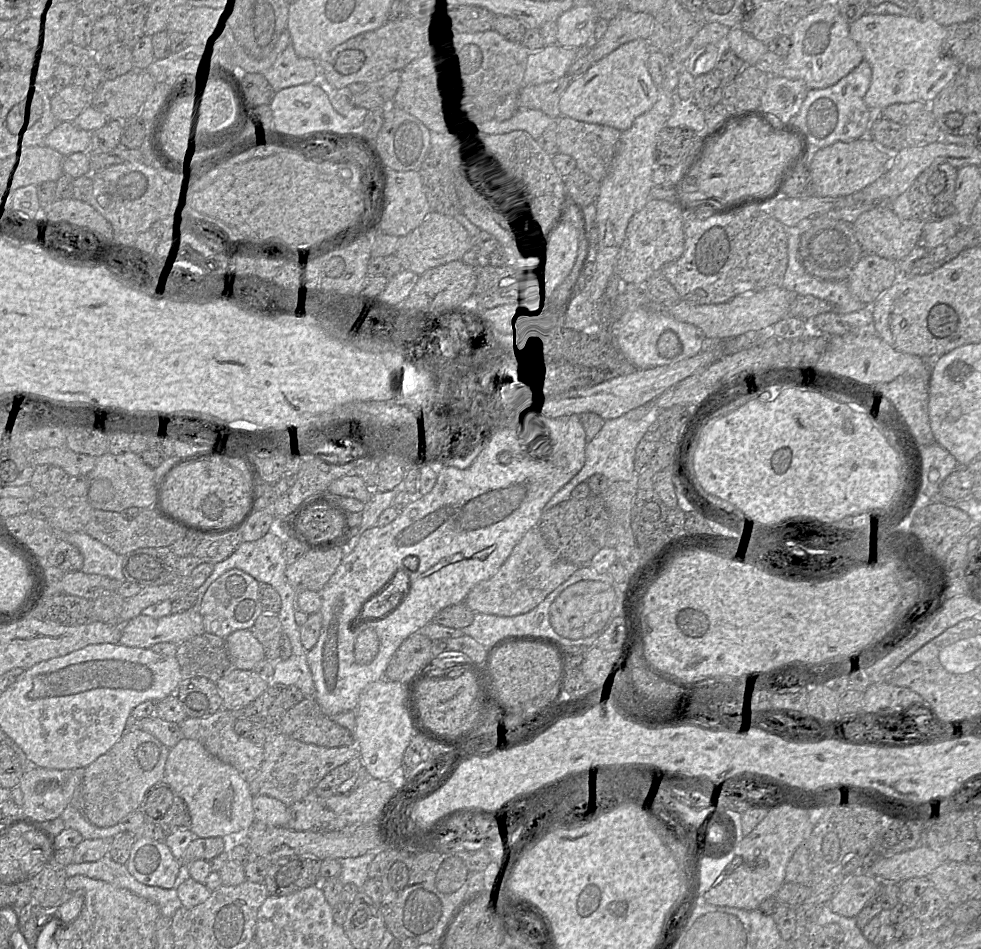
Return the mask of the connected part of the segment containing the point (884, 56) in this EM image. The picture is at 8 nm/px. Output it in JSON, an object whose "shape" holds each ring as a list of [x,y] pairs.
{"shape":[[[864,14],[850,24],[849,33],[871,67],[871,82],[864,101],[870,110],[881,110],[897,103],[930,102],[960,73],[960,64],[943,54],[946,27],[931,18],[892,14]]]}

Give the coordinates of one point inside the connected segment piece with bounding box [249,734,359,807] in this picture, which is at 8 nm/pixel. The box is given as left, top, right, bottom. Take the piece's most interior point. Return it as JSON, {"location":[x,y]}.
{"location":[291,769]}

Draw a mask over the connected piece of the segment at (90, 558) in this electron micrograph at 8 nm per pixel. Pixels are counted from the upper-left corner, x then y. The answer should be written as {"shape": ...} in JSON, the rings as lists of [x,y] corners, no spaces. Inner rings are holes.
{"shape":[[[83,531],[70,533],[66,541],[76,546],[82,553],[84,559],[82,572],[124,581],[121,555]]]}

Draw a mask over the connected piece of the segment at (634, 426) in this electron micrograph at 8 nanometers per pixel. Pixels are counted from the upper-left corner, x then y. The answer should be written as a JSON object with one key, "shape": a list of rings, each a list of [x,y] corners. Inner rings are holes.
{"shape":[[[652,401],[645,405],[639,406],[626,414],[615,418],[608,419],[604,421],[602,428],[599,432],[589,441],[587,441],[585,448],[585,463],[581,470],[574,475],[560,490],[558,490],[551,499],[543,507],[543,512],[548,511],[555,505],[567,501],[570,499],[572,490],[580,483],[587,481],[589,477],[594,474],[602,474],[609,479],[610,482],[616,481],[635,481],[636,478],[636,462],[635,462],[635,451],[639,441],[646,434],[646,432],[653,426],[656,422],[660,412],[665,410],[660,410],[655,406]]]}

